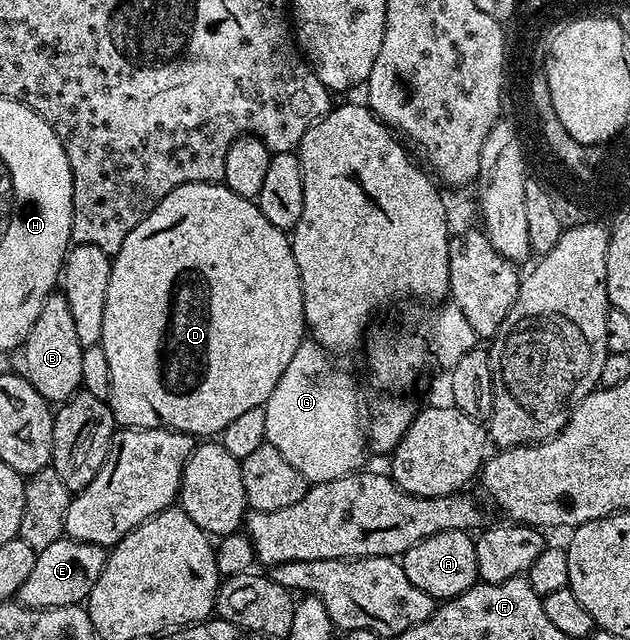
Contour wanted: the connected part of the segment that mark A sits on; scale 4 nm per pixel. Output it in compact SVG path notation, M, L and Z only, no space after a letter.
M442 530L426 536L402 555L402 565L410 583L433 600L455 597L464 589L475 585L478 580L476 543L473 535L466 530Z

